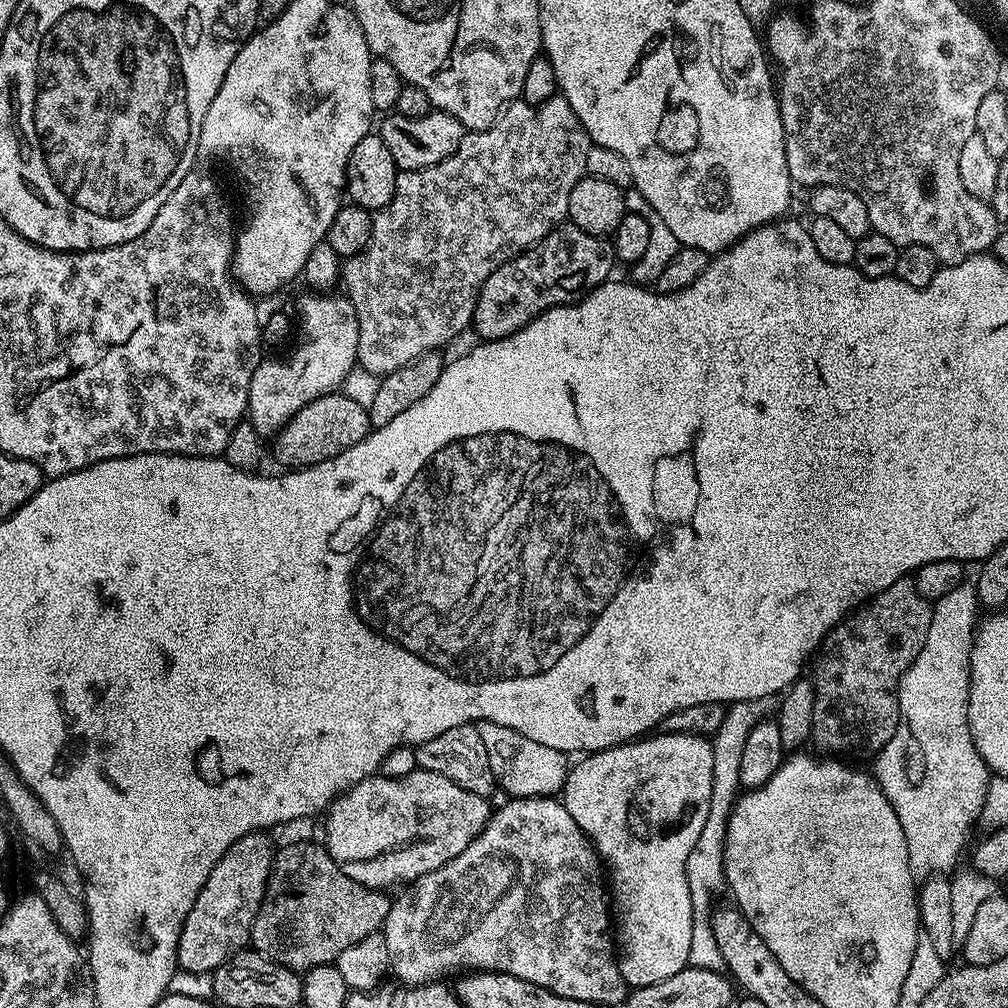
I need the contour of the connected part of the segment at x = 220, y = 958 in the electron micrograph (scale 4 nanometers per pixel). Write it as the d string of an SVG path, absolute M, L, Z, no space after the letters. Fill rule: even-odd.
M251 832L238 838L238 842L222 854L218 866L210 870L210 878L206 878L206 886L202 886L182 926L176 963L183 971L211 974L235 952L243 952L249 947L254 918L264 900L264 891L272 873L274 847L268 836L271 835Z

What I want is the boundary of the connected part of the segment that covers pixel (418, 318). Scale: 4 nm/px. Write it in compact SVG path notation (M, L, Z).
M557 94L541 104L527 104L523 98L517 98L504 109L500 119L485 132L465 131L458 150L454 154L450 154L450 158L446 158L434 166L426 166L413 172L397 171L394 198L373 215L372 240L368 244L368 249L359 252L357 256L347 257L342 264L342 280L345 285L348 283L346 292L358 314L357 365L370 370L370 374L383 378L402 366L413 364L427 352L443 349L443 344L450 343L464 327L467 329L471 325L474 306L478 302L478 294L482 290L486 278L490 278L490 274L494 274L494 270L498 270L498 266L502 266L502 262L514 258L520 252L525 252L546 234L550 234L565 223L570 202L570 190L574 190L574 186L586 174L586 154L593 146L582 122L578 122L574 110L570 110L570 102L566 102L564 96Z

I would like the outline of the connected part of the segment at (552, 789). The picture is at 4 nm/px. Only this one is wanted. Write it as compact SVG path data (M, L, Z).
M481 720L475 727L478 730L478 738L482 738L482 746L486 746L486 754L490 758L490 770L497 785L501 789L504 787L509 797L552 798L563 789L570 767L569 757L565 753L550 746L542 746L542 742L534 742L534 738L526 738L526 734L518 734L518 730L510 730L494 722Z

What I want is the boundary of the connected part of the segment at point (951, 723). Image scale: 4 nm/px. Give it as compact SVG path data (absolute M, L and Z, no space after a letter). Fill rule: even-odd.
M972 582L954 586L948 594L943 594L934 602L930 634L926 634L926 642L922 650L918 650L918 658L914 658L900 680L900 721L894 730L894 738L890 738L884 749L874 756L874 779L882 794L886 794L890 806L894 806L898 822L902 822L910 866L920 878L952 872L951 868L959 862L960 855L964 852L964 843L972 832L972 826L974 830L974 825L980 819L980 811L986 800L990 770L974 746L968 725L968 663L978 627L976 608L978 609L976 586Z

